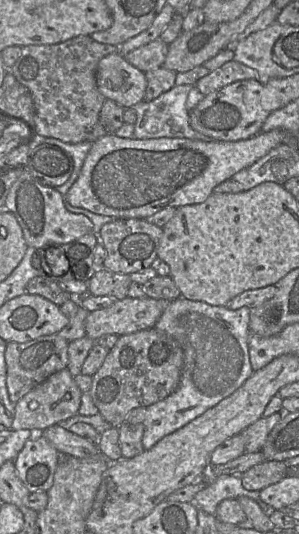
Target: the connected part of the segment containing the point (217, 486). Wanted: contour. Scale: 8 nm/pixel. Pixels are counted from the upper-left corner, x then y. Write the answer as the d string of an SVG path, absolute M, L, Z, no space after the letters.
M229 475L220 477L205 485L194 497L193 503L206 513L215 515L219 503L225 499L238 499L245 496L258 503L261 509L268 513L270 506L263 502L259 491L249 491L242 486L240 476Z

